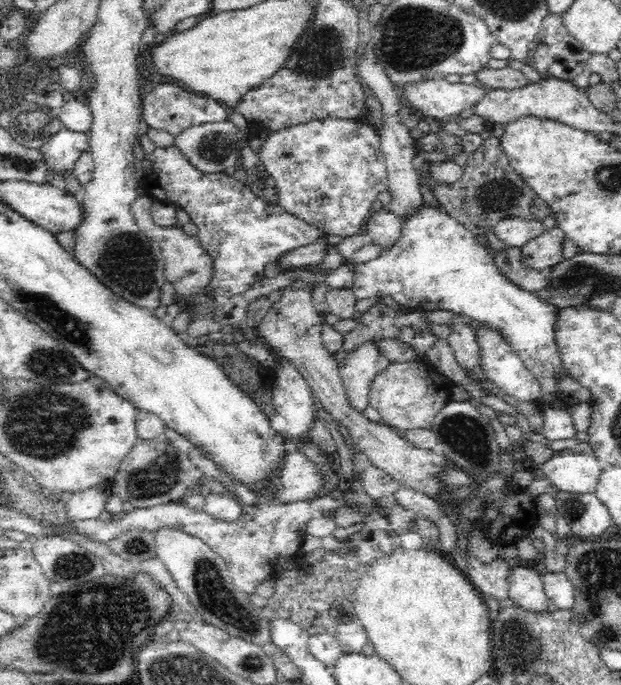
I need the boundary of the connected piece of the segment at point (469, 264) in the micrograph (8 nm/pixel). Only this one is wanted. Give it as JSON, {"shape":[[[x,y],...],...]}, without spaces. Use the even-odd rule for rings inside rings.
{"shape":[[[424,201],[418,215],[412,215],[403,223],[401,237],[388,249],[384,249],[380,256],[372,261],[349,264],[353,273],[353,293],[356,299],[372,299],[375,297],[390,296],[405,310],[419,309],[422,312],[452,311],[470,320],[477,320],[488,324],[492,329],[500,331],[509,346],[523,360],[525,368],[540,384],[539,398],[560,392],[556,376],[569,376],[564,369],[562,352],[556,344],[555,323],[560,314],[560,306],[541,297],[540,292],[532,292],[518,285],[514,285],[504,274],[500,273],[493,260],[492,252],[477,243],[477,237],[468,231],[462,223],[452,218],[442,206],[433,207]]]}

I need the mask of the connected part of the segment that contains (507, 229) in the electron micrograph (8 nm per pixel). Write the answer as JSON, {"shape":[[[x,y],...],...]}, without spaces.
{"shape":[[[503,218],[496,222],[493,226],[496,237],[500,238],[504,242],[506,247],[522,247],[527,244],[533,238],[540,236],[541,233],[545,232],[542,221],[536,220],[535,218]]]}

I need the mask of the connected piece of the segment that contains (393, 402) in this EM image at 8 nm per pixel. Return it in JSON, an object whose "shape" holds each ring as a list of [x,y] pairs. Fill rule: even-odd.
{"shape":[[[393,361],[376,376],[369,392],[369,406],[378,410],[382,424],[399,431],[431,428],[432,420],[450,402],[452,387],[436,368],[423,361]]]}

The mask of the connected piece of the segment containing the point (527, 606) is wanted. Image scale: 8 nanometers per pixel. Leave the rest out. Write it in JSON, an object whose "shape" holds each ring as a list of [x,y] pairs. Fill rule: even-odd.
{"shape":[[[523,565],[512,567],[507,581],[509,602],[528,612],[546,611],[549,600],[538,571]]]}

